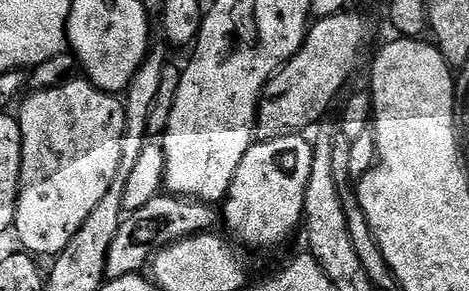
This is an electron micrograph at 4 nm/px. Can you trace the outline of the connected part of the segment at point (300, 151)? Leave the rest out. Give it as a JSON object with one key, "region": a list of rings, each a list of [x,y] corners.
{"region":[[[290,133],[288,137],[259,141],[252,144],[250,151],[241,159],[241,167],[237,167],[237,175],[221,205],[225,225],[227,221],[226,232],[240,246],[271,249],[274,245],[285,244],[294,235],[295,228],[300,228],[315,154],[312,142],[305,138],[298,133]]]}

